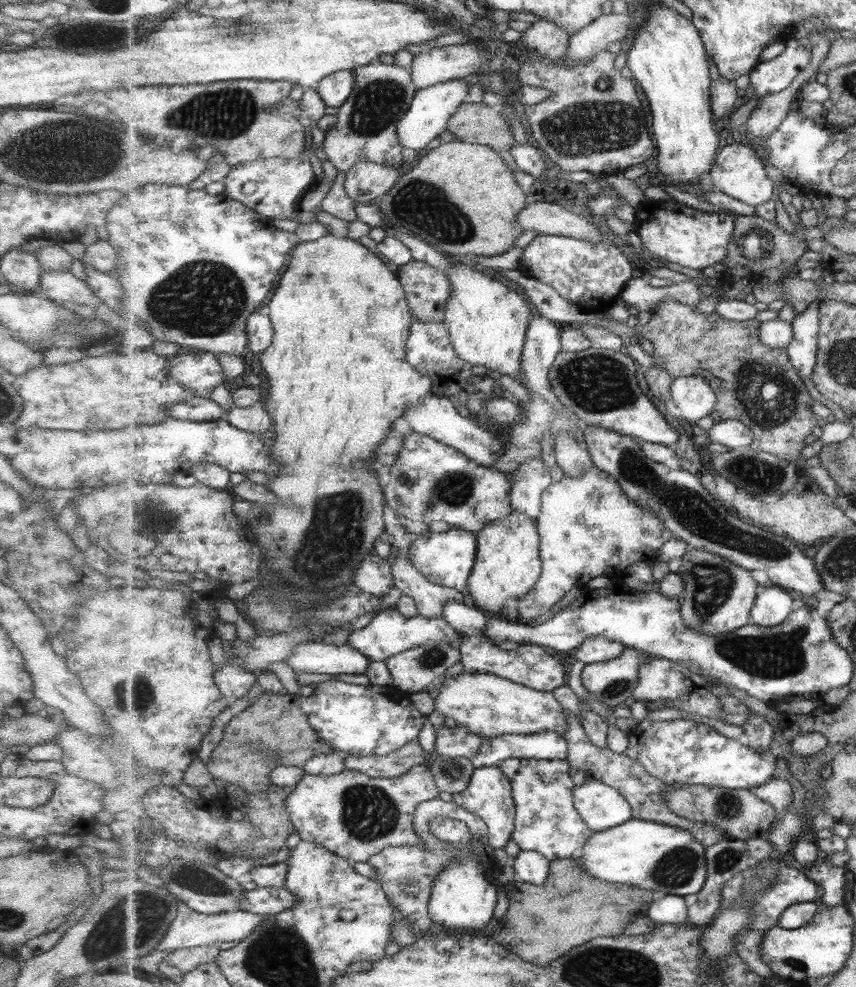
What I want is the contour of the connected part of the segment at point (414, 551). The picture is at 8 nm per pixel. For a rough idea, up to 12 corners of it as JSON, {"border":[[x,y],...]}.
{"border":[[473,532],[413,534],[411,560],[435,584],[469,595]]}

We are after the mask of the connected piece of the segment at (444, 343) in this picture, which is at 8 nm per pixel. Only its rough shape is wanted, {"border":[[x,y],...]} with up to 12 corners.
{"border":[[414,319],[407,360],[431,376],[431,395],[467,406],[473,365],[444,321]]}

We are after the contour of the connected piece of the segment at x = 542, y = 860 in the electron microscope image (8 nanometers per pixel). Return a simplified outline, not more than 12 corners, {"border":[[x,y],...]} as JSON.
{"border":[[521,850],[512,862],[516,881],[542,886],[550,879],[551,860]]}

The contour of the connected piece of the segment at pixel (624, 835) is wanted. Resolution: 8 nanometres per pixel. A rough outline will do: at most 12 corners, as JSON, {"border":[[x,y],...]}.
{"border":[[635,818],[594,831],[598,880],[685,898],[705,887],[693,832]]}

